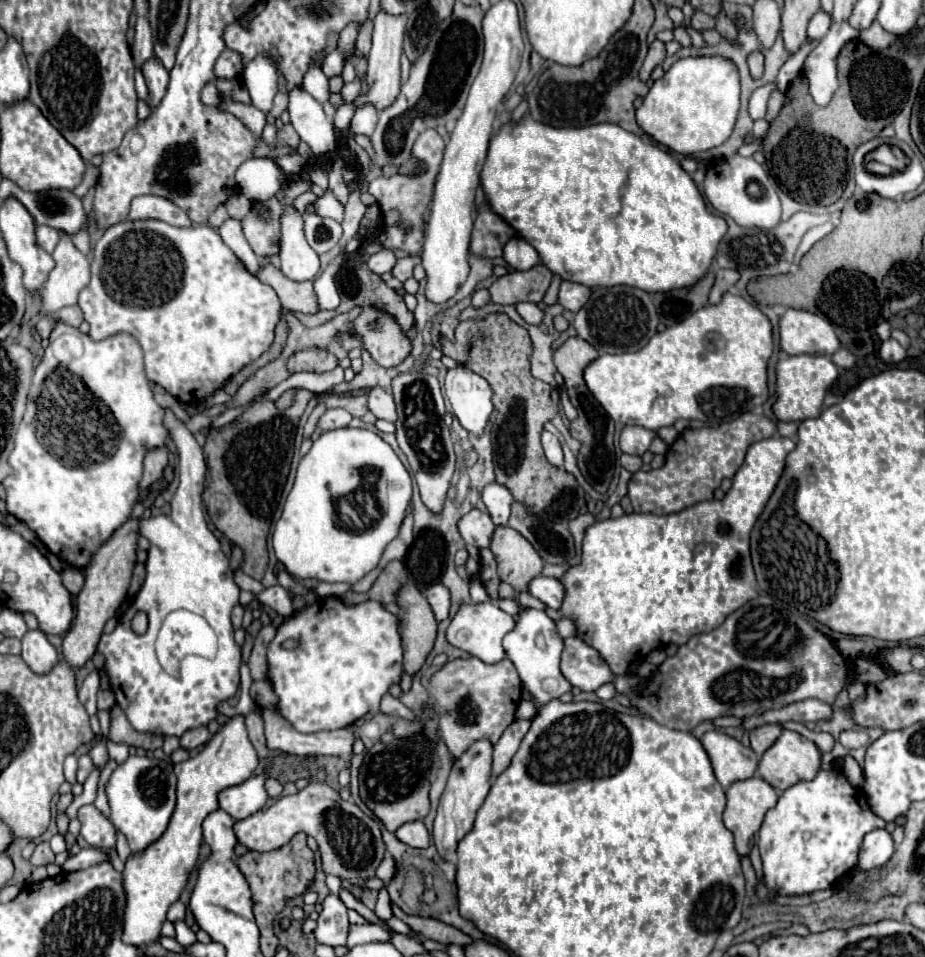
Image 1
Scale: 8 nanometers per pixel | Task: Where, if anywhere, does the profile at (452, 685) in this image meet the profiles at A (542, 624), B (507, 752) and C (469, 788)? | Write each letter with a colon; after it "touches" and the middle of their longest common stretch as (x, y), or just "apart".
A: touches (516, 671)
B: touches (504, 731)
C: touches (472, 744)

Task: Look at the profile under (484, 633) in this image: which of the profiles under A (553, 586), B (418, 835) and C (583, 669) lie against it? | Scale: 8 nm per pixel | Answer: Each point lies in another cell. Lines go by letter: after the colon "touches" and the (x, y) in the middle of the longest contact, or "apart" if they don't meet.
A: apart
B: apart
C: apart

